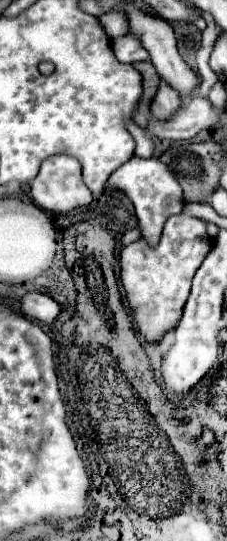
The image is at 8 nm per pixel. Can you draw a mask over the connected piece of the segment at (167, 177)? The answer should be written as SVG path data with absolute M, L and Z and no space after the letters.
M130 159L120 169L112 173L108 179L108 185L112 189L122 191L134 205L134 211L138 215L138 227L142 231L142 237L156 245L162 233L162 227L170 215L180 215L184 211L186 199L182 195L182 187L178 185L176 177L172 177L172 171L160 161L160 159Z

